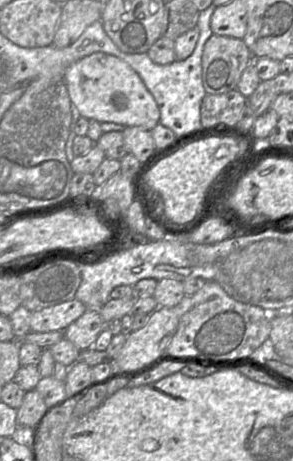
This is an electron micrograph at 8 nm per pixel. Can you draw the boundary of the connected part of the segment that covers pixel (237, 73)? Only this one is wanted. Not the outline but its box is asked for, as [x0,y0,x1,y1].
[202,34,255,94]

